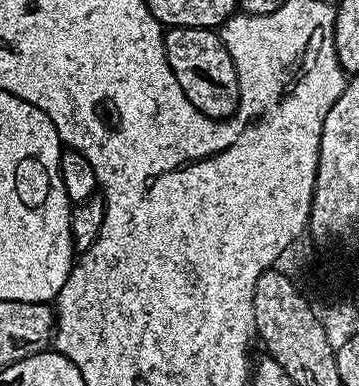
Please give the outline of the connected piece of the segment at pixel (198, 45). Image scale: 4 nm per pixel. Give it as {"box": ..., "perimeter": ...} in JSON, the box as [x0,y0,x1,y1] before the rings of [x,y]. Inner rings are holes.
{"box":[163,27,239,120],"perimeter":[[[168,27],[163,38],[163,45],[171,67],[171,74],[177,78],[179,91],[185,94],[189,102],[193,102],[197,110],[201,110],[201,114],[214,120],[226,120],[235,113],[239,105],[239,75],[231,57],[230,47],[225,43],[224,37],[222,40],[218,36],[219,34],[218,31],[209,28]]]}

